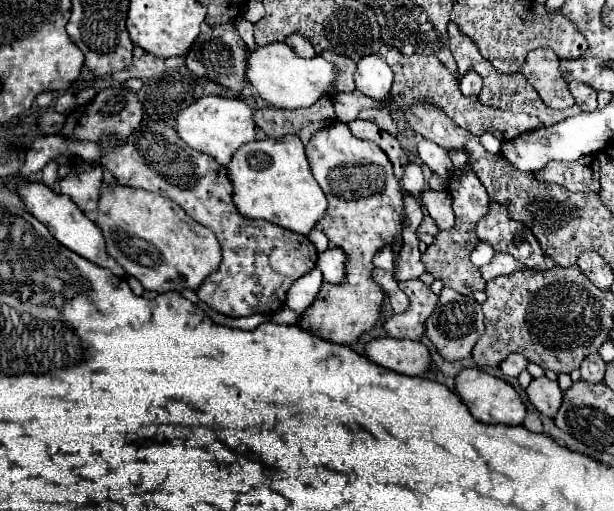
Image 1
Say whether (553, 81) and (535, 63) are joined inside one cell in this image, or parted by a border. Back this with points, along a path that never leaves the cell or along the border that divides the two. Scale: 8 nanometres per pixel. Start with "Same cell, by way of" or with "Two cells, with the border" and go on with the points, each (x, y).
Same cell, by way of (542, 76)

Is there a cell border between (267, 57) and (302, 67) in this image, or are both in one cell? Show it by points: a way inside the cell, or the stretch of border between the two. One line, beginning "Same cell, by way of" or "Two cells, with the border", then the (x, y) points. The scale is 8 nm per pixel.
Same cell, by way of (283, 68)

